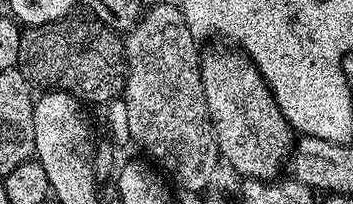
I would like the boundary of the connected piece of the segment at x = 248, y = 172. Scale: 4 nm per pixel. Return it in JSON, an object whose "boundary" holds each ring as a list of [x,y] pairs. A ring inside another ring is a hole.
{"boundary":[[[207,52],[200,63],[200,74],[221,158],[234,172],[241,173],[241,178],[275,182],[291,158],[294,130],[282,115],[272,90],[264,84],[262,74],[247,59],[239,61],[228,53]]]}

